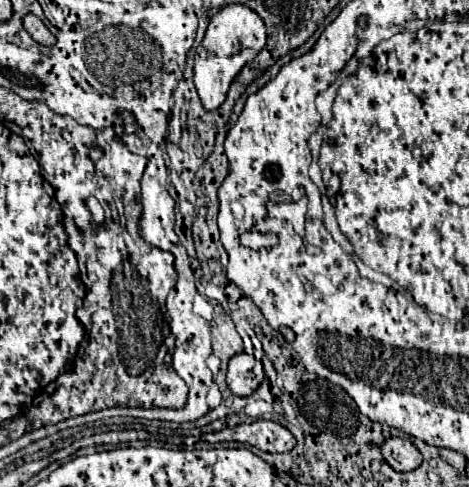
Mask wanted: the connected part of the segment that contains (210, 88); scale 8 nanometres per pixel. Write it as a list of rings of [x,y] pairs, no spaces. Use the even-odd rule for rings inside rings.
[[[227,5],[211,17],[207,33],[195,51],[195,87],[199,99],[207,111],[215,111],[223,105],[231,81],[239,71],[257,57],[265,47],[265,23],[245,5]]]

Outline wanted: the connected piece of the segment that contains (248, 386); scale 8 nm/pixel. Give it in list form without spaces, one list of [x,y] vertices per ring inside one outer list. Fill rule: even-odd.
[[[239,353],[231,357],[229,369],[227,369],[227,385],[233,391],[233,395],[247,397],[255,393],[255,389],[261,385],[265,373],[261,361],[257,361],[253,355]]]

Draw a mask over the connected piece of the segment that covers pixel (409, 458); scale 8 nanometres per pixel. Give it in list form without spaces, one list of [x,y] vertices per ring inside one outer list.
[[[391,437],[381,445],[381,453],[395,471],[415,471],[423,463],[419,449],[409,439]]]

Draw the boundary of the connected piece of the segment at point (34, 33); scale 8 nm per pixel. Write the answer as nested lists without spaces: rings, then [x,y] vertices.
[[[25,15],[23,17],[23,27],[27,29],[27,33],[39,43],[39,45],[55,45],[55,37],[51,35],[51,31],[43,25],[43,21],[35,15]]]

